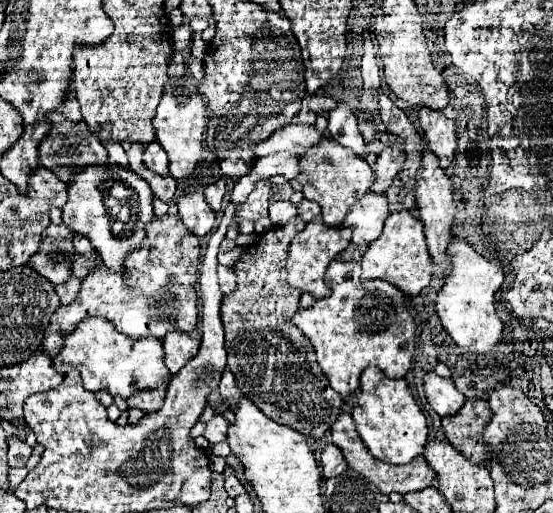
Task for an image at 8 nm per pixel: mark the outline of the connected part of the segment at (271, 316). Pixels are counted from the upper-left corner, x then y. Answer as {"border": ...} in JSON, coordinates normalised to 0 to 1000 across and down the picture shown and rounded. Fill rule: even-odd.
{"border":[[[544,423],[490,442],[432,501],[421,520],[429,563],[403,579],[400,622],[407,637],[410,712],[439,770],[447,770],[494,821],[533,832],[548,848],[552,840],[580,840],[580,848],[570,852],[584,852],[599,836],[602,817],[609,817],[620,778],[599,758],[573,715],[559,661],[552,661],[526,630],[526,618],[541,602],[544,567],[519,556],[515,509],[523,474],[548,442],[552,435]]]}

